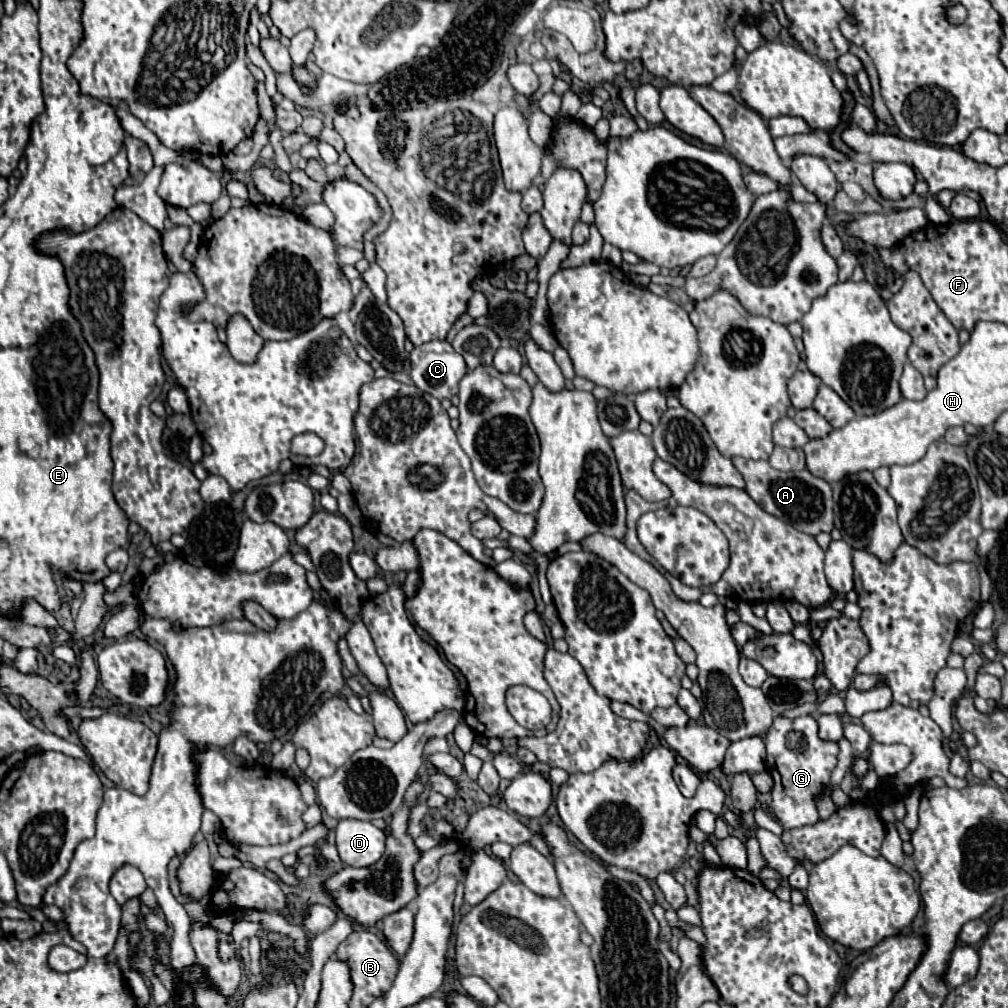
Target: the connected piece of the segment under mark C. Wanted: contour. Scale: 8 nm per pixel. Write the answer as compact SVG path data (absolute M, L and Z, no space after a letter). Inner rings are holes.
M434 340L416 346L410 352L414 384L434 398L452 398L458 394L458 384L466 374L466 362L446 340Z

